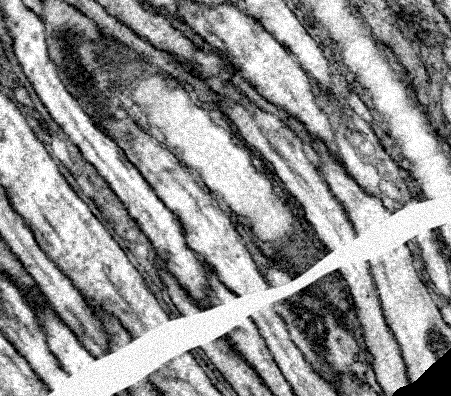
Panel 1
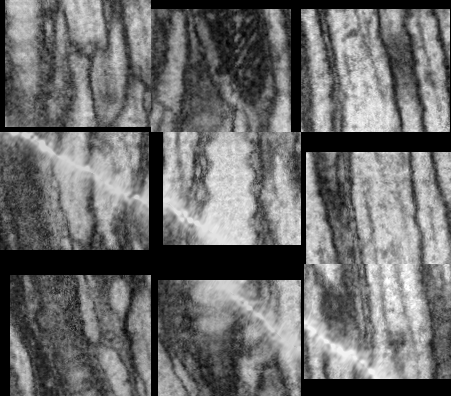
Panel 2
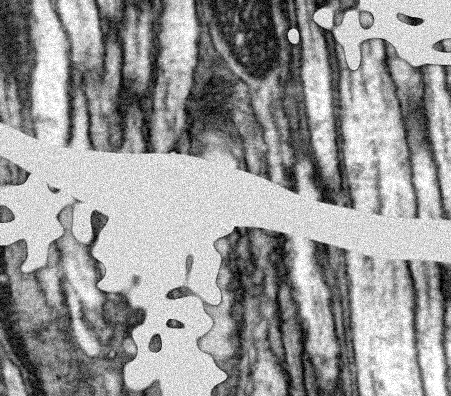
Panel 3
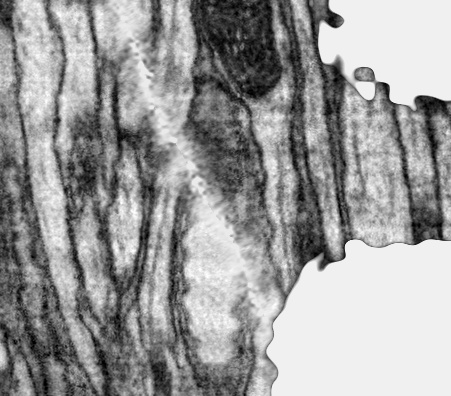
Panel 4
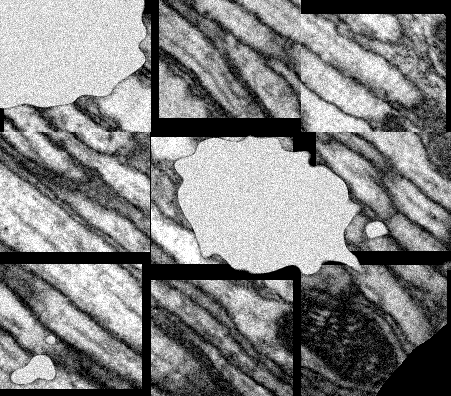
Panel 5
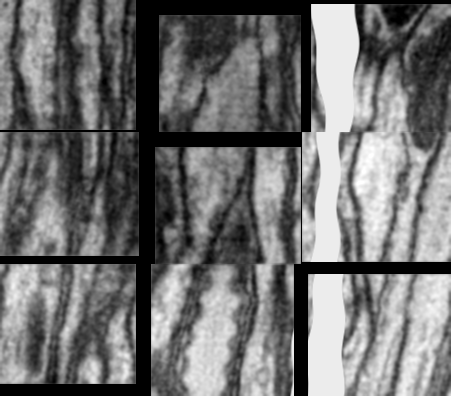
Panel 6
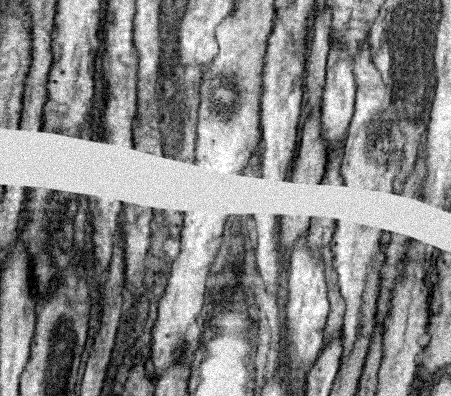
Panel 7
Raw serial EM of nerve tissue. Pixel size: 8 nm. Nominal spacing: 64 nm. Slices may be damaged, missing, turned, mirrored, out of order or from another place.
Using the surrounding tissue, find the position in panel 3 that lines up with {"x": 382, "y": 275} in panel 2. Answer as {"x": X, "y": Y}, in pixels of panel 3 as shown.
{"x": 367, "y": 308}

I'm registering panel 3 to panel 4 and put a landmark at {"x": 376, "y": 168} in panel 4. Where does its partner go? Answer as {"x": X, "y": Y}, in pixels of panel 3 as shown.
{"x": 376, "y": 141}

